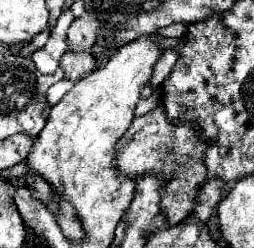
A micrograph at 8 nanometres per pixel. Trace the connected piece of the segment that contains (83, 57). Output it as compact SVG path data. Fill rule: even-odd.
M89 49L67 51L61 57L61 67L65 69L65 79L79 79L79 77L89 75L95 69L95 57Z

